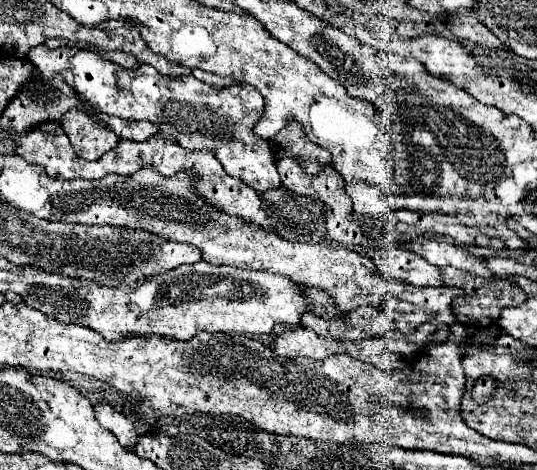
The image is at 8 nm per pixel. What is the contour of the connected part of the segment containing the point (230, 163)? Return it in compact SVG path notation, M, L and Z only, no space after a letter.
M38 45L28 51L28 61L40 69L44 77L62 75L80 99L90 101L100 113L116 115L124 121L146 119L158 125L160 135L176 141L188 151L212 151L228 175L244 181L258 193L280 187L280 175L276 171L270 143L254 135L254 125L264 113L264 99L252 89L252 85L244 83L218 89L192 75L176 79L162 77L150 65L140 65L138 69L128 71L94 51L82 51L78 47L48 49L46 45Z

